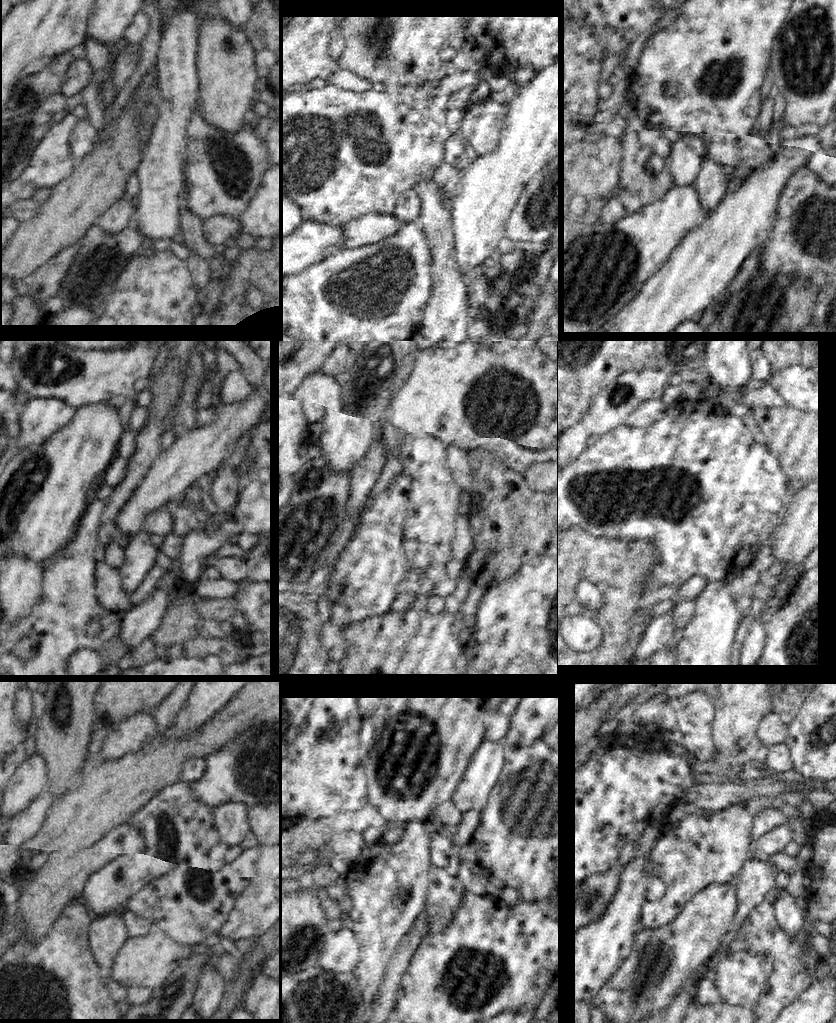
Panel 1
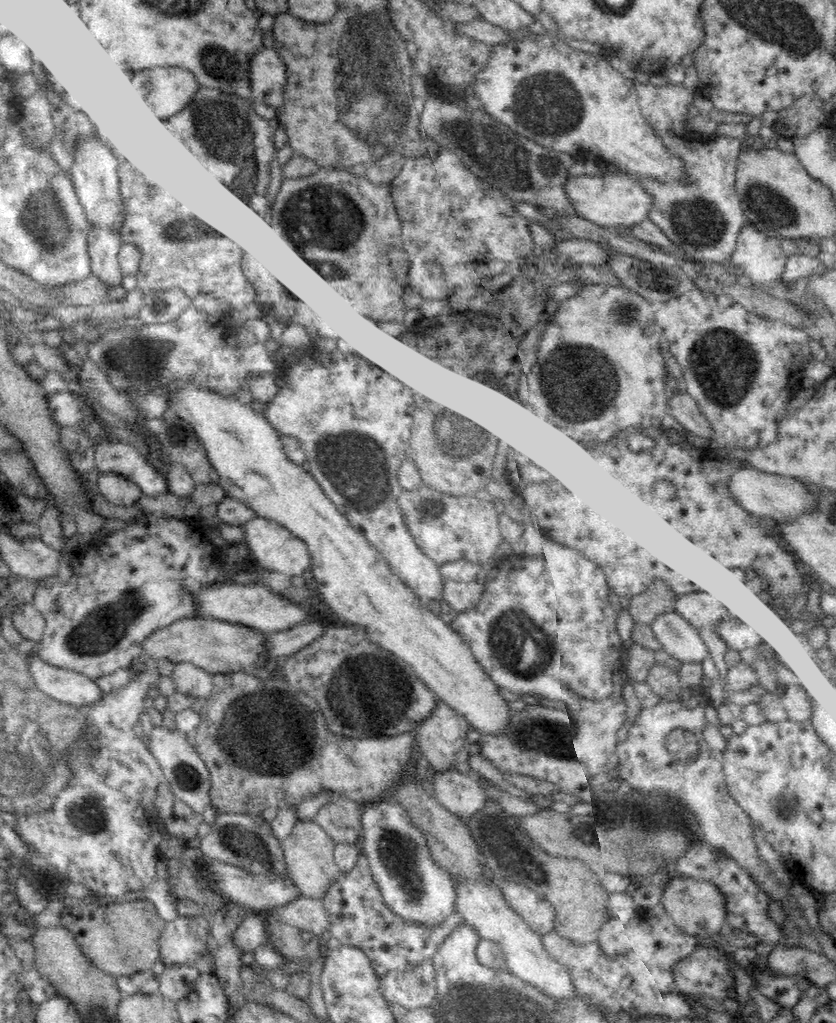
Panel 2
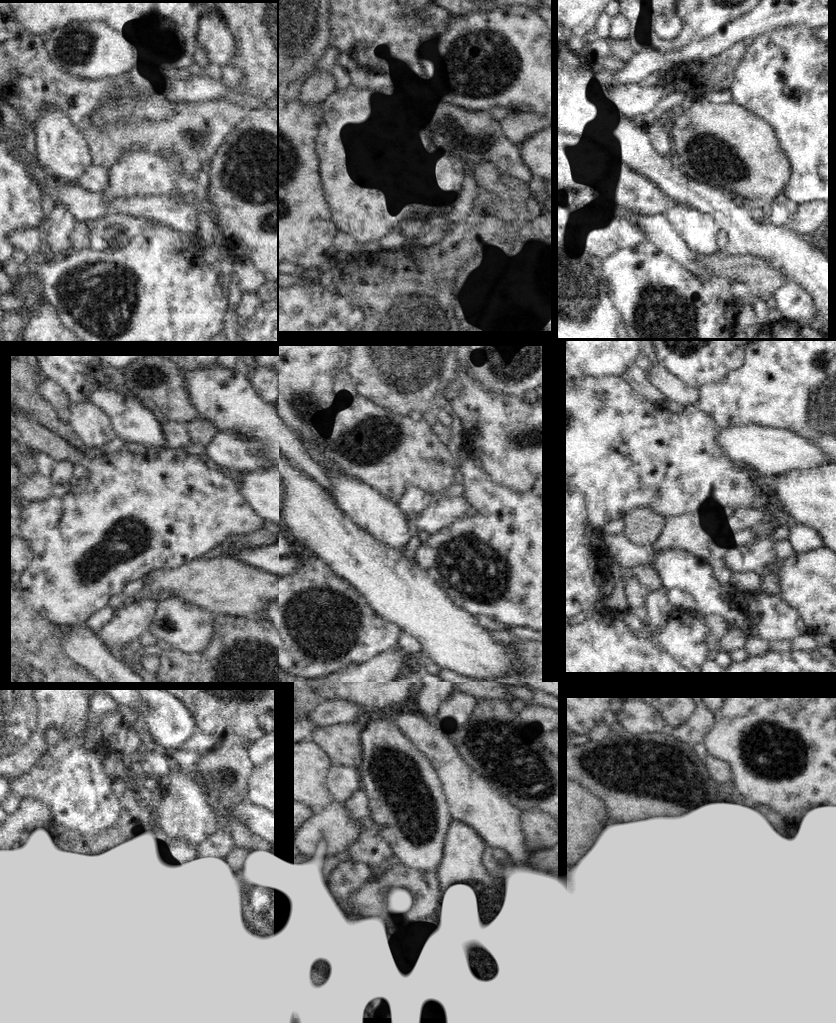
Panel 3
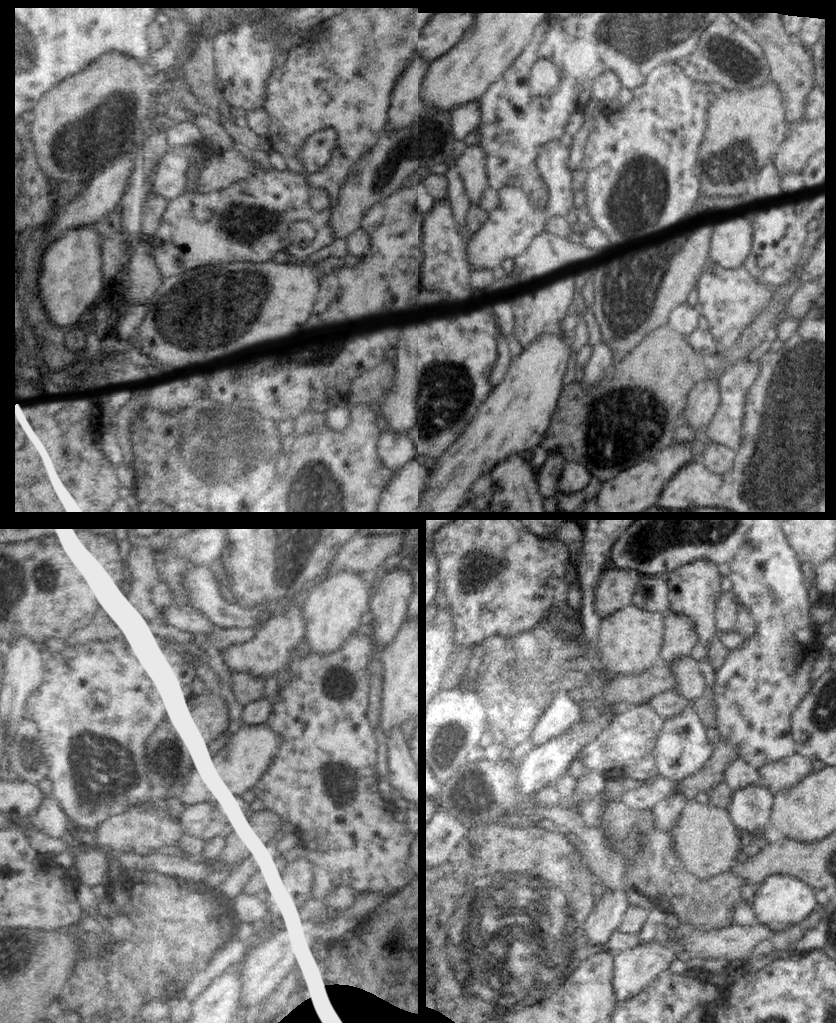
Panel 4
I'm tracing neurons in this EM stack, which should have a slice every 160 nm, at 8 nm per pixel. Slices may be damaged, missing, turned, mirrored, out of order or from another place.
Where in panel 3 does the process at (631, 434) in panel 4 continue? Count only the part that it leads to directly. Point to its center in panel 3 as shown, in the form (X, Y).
(510, 756)

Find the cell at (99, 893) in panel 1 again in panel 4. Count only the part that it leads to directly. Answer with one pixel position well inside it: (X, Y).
(675, 533)

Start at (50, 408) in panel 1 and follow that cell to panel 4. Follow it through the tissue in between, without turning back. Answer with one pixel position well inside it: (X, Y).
(446, 29)

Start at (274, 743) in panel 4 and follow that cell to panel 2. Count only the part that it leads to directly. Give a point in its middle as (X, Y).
(112, 456)

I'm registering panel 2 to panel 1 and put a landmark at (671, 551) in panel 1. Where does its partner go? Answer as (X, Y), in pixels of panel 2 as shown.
(24, 805)

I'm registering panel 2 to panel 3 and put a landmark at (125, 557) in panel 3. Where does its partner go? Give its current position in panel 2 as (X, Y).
(143, 616)

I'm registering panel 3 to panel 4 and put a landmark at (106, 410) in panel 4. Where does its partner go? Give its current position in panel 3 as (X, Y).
(443, 221)

